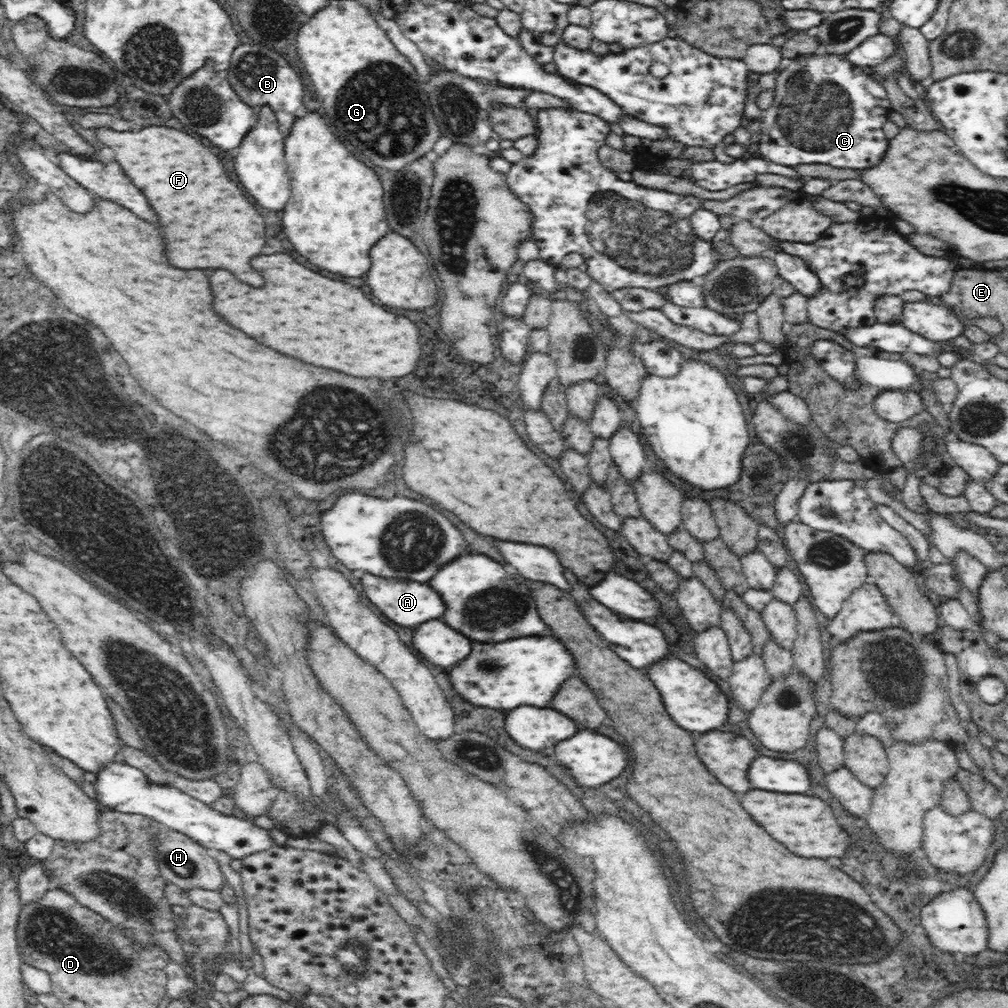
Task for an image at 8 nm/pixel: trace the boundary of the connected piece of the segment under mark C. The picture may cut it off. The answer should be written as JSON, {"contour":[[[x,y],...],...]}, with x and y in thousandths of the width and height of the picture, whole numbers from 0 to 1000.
{"contour":[[[810,53],[777,61],[770,75],[768,101],[756,111],[752,151],[758,158],[778,165],[816,163],[832,168],[858,168],[869,165],[879,153],[881,138],[875,125],[885,110],[878,86],[862,72],[828,54]]]}

